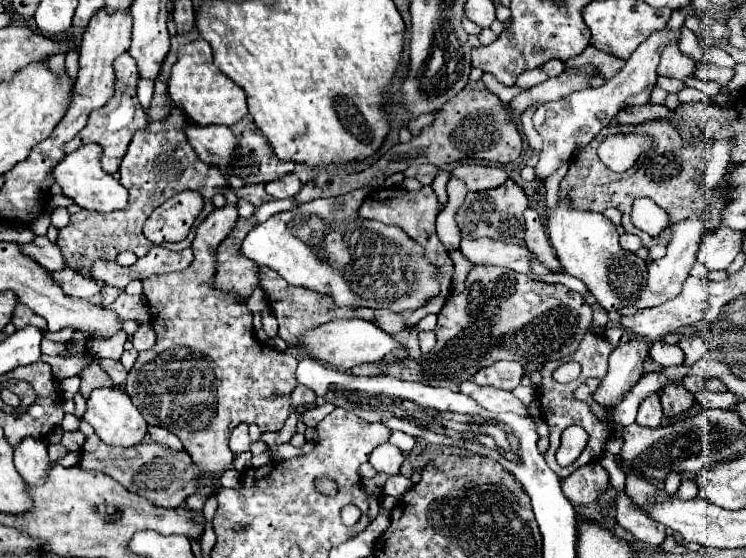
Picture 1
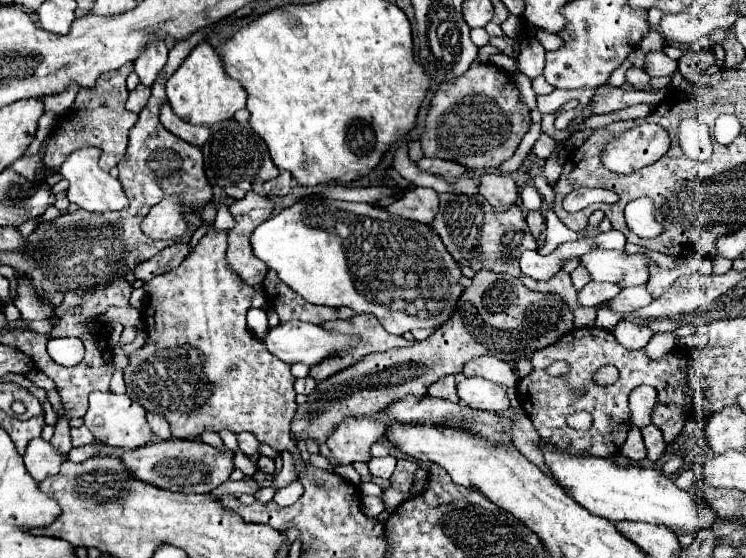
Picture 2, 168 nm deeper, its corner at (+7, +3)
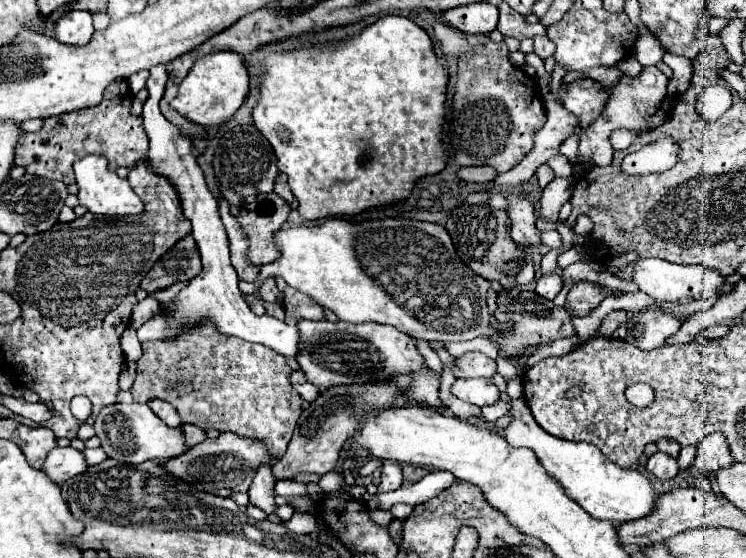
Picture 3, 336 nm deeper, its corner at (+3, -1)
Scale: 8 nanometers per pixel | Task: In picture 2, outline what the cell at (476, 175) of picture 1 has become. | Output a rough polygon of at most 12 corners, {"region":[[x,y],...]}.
{"region":[[482,175],[480,195],[496,211],[518,201],[510,175]]}

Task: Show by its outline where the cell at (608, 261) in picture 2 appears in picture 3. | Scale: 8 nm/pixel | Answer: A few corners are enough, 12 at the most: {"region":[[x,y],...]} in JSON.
{"region":[[636,261],[632,283],[656,301],[710,297],[726,277],[702,265]]}

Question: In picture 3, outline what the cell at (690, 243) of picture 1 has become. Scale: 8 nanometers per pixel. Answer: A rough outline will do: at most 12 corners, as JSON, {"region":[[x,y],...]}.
{"region":[[612,311],[598,335],[610,337],[628,321],[626,311]]}

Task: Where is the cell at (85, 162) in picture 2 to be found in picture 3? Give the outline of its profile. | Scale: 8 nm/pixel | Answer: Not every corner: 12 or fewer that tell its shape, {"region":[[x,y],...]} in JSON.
{"region":[[102,155],[74,163],[78,201],[98,215],[138,215],[144,203]]}

